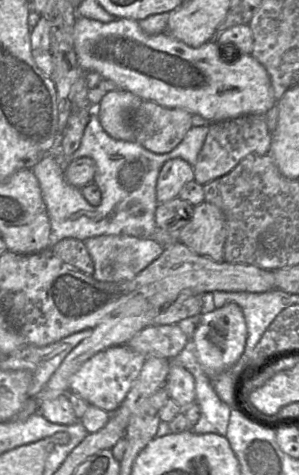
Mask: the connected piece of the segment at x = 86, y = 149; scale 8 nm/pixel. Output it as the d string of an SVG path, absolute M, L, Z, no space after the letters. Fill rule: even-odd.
M92 111L81 143L69 157L63 155L61 144L55 146L33 168L50 221L49 249L64 238L85 241L100 235L126 235L152 239L156 230L155 211L158 206L156 184L163 164L181 158L194 166L205 142L208 125L192 126L183 140L170 152L153 153L135 141L122 141L110 137L102 128L98 114ZM80 157L89 157L96 164L93 183L101 192L101 203L91 205L80 189L70 185L64 177L64 166Z

